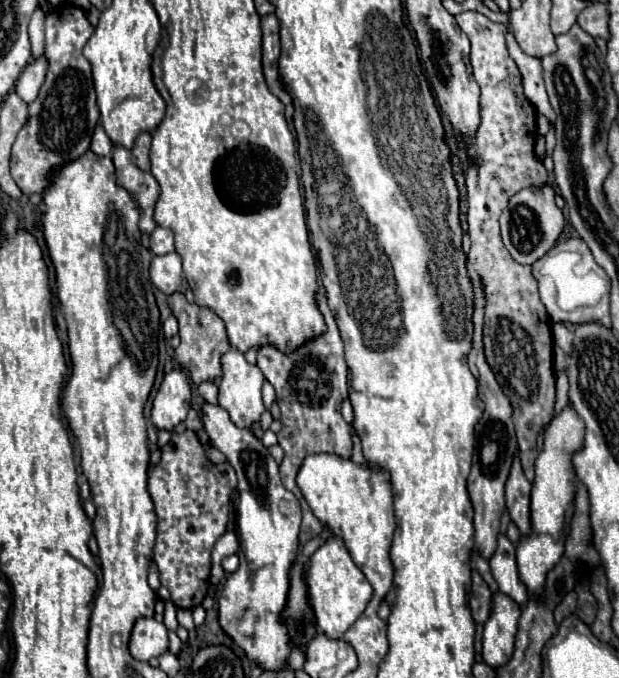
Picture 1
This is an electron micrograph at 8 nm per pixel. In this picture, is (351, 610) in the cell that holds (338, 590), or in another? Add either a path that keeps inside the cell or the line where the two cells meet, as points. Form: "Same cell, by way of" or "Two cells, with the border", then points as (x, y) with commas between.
Same cell, by way of (344, 602)

